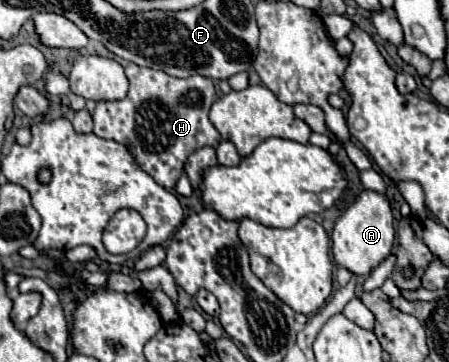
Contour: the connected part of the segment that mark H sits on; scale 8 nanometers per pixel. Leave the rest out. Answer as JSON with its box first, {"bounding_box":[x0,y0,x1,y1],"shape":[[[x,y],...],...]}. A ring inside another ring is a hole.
{"bounding_box":[92,63,220,189],"shape":[[[130,63],[126,67],[130,89],[122,101],[100,101],[92,115],[94,133],[102,139],[114,139],[126,145],[136,163],[164,189],[174,189],[182,175],[184,163],[192,151],[200,147],[216,147],[220,133],[208,119],[208,111],[216,101],[214,83],[202,75],[188,79],[170,77],[164,71],[138,67]]]}

